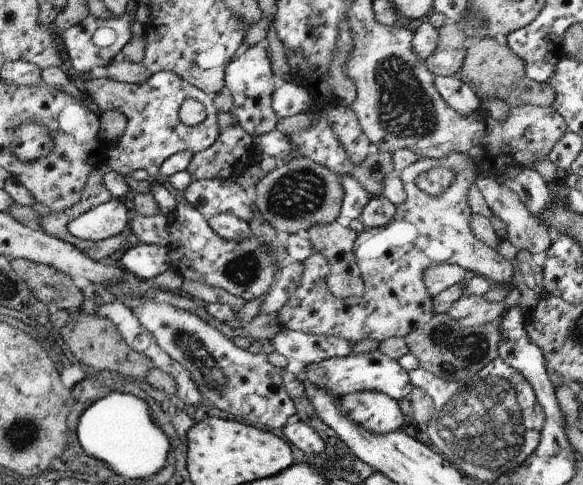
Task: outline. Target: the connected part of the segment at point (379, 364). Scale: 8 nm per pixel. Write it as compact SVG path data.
M379 349L369 353L363 352L363 354L357 354L357 356L331 357L322 363L307 365L303 375L296 377L296 379L307 385L314 385L315 388L323 387L337 398L355 391L373 391L392 396L393 400L402 400L409 398L414 388L411 380L409 380L408 371L399 366L398 360L385 356Z

